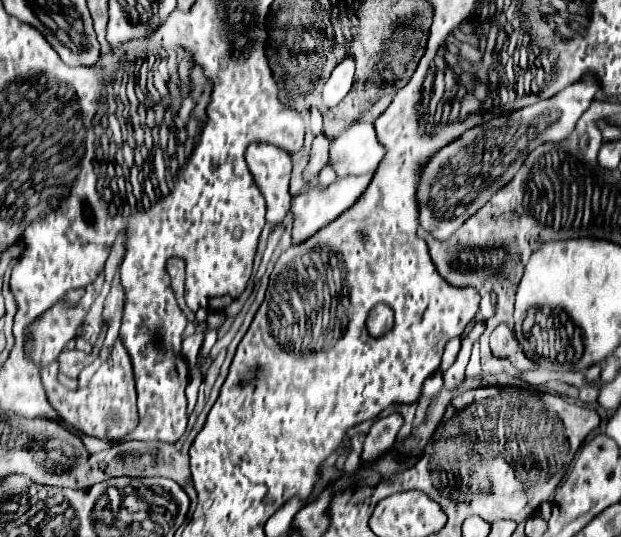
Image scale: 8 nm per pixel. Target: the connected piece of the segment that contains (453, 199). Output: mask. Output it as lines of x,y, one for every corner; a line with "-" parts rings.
586,74
576,84
564,88
548,100
540,100
534,106
520,108
512,114
498,116
466,130
438,154
430,156
420,170
418,178
418,214
420,226
430,232
436,240
446,240
450,234
462,226
470,216
474,216
502,186
506,186
514,174
520,170
526,156
540,144
558,142
568,138
578,122
578,118
592,104
598,92
598,82
592,74

